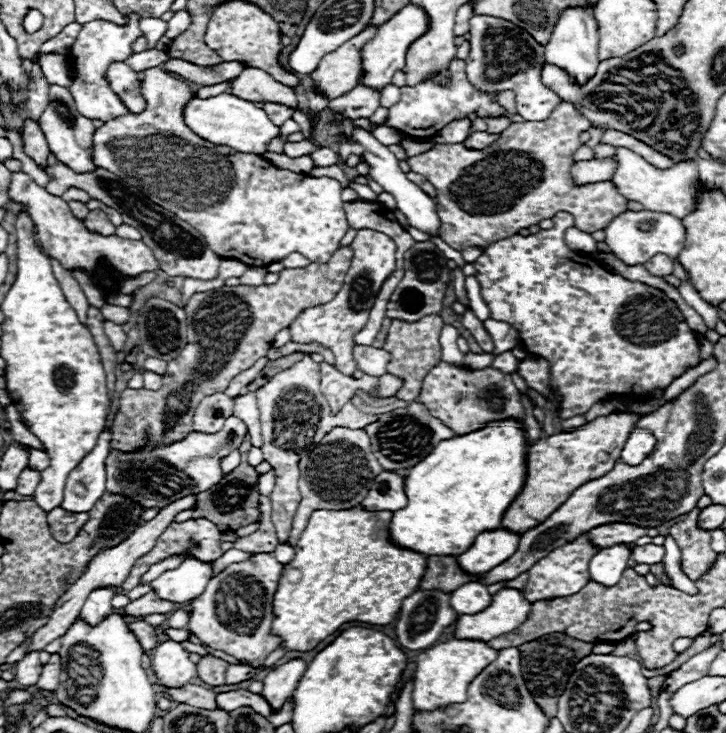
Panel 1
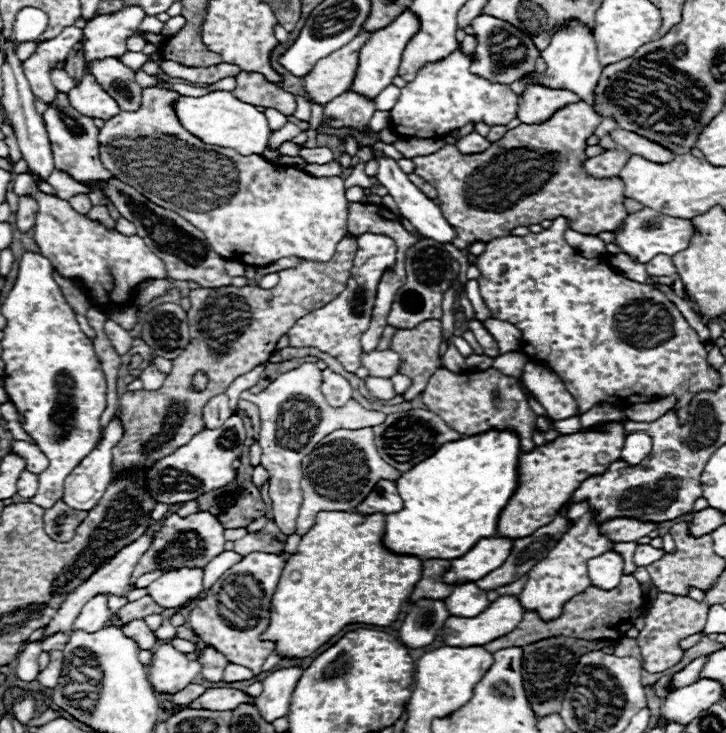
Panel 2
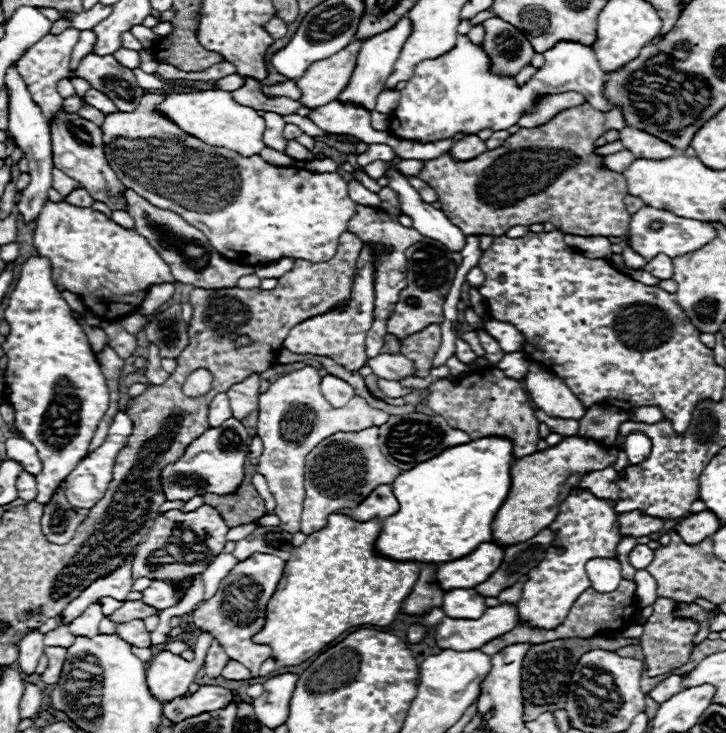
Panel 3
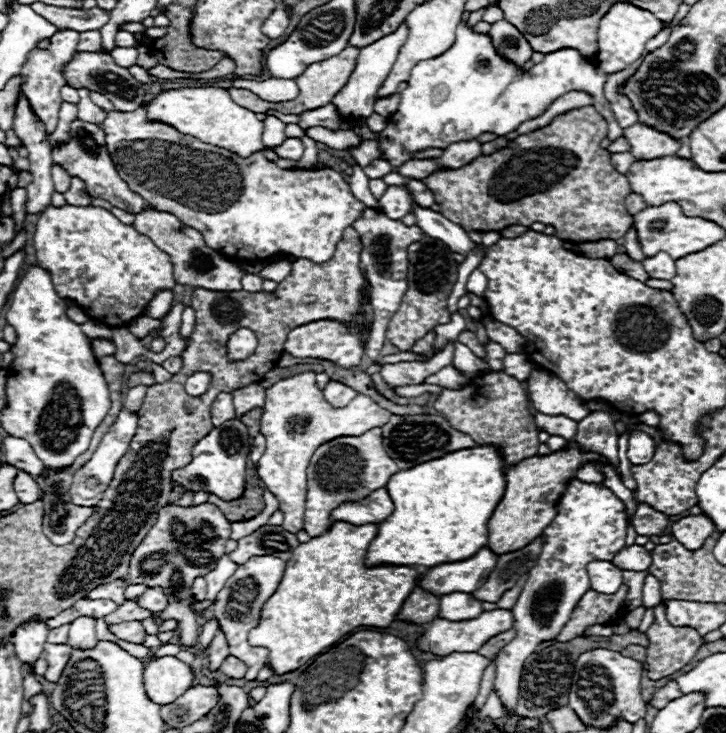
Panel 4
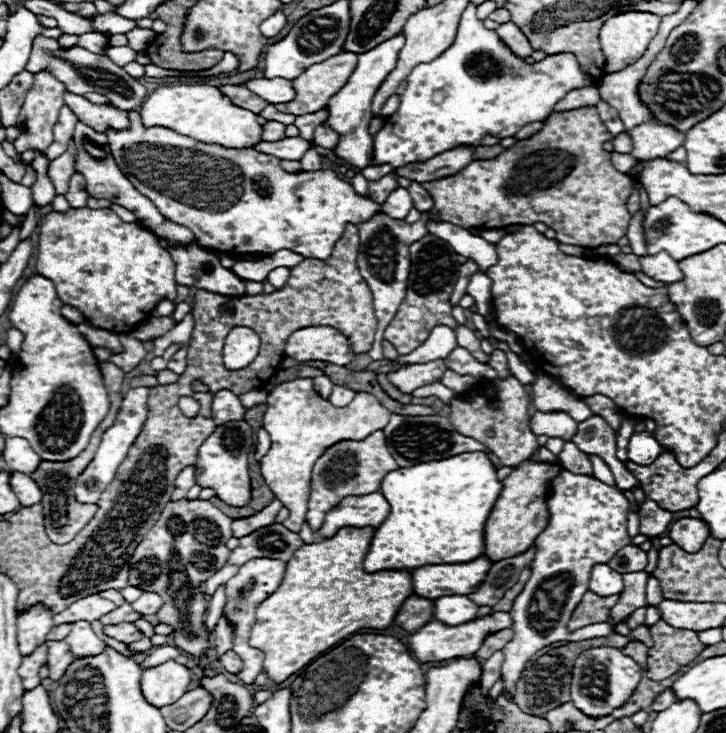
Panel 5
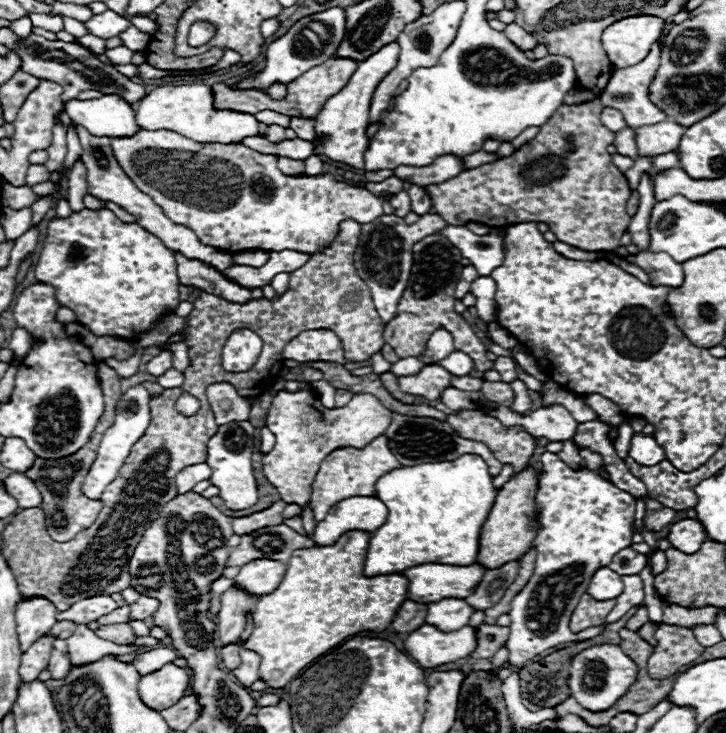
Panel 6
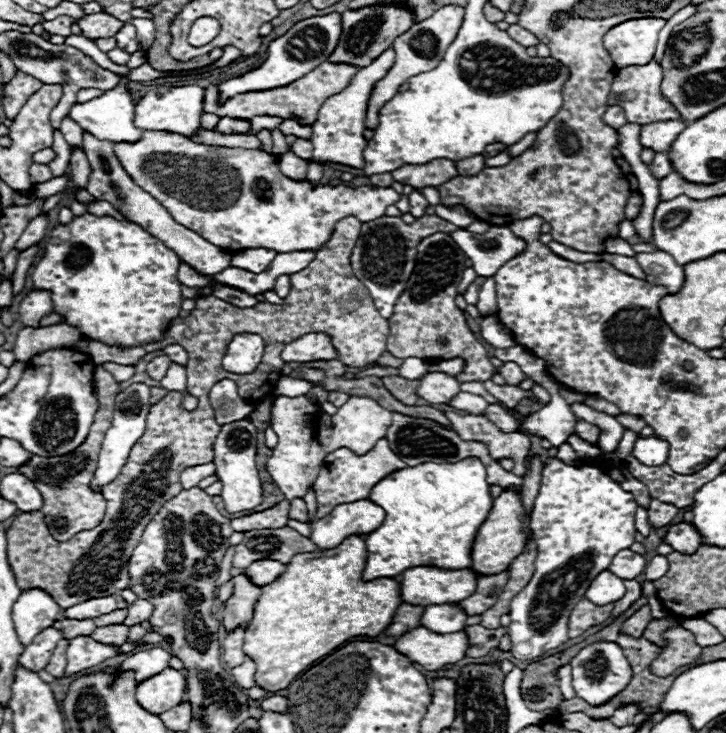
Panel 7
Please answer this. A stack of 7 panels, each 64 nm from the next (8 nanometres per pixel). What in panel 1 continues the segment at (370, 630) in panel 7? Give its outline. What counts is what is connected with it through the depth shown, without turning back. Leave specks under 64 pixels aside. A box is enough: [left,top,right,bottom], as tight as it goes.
[272,506,426,650]

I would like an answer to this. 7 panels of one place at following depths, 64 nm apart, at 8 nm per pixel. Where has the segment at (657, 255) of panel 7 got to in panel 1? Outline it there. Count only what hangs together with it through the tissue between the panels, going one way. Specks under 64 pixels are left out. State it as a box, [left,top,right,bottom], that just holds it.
[644,256,674,276]

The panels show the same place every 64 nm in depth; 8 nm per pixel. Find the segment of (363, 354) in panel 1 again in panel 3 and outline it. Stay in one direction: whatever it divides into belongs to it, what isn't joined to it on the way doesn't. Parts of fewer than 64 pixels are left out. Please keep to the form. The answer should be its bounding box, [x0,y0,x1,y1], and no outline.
[366,354,414,380]

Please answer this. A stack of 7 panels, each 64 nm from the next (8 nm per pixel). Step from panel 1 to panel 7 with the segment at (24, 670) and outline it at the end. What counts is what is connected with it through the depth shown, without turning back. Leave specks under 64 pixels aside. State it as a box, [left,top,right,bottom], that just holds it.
[12,592,60,646]

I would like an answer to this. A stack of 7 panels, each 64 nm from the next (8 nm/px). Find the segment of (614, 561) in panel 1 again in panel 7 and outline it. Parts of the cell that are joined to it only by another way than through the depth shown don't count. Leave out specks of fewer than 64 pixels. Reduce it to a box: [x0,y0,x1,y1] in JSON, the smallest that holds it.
[586,570,626,606]

